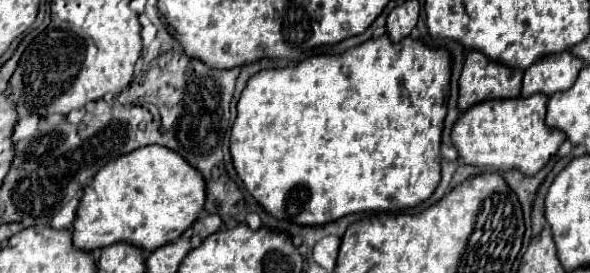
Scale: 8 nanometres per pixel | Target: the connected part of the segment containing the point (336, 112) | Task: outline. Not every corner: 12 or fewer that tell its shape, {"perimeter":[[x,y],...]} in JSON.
{"perimeter":[[385,34],[261,70],[229,144],[277,220],[441,180],[445,50]]}

